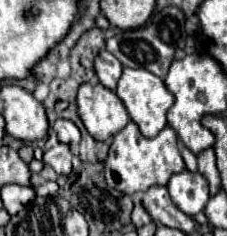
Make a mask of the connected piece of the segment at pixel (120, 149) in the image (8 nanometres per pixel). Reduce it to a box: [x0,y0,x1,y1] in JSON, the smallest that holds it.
[104,122,184,196]

